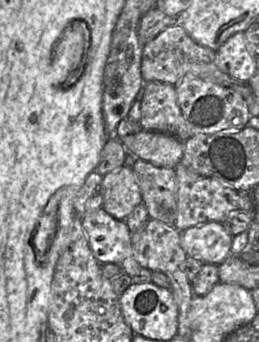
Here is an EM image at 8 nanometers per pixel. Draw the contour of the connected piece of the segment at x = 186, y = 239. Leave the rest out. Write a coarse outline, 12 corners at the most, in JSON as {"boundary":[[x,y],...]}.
{"boundary":[[220,222],[180,232],[188,256],[219,265],[233,237]]}

